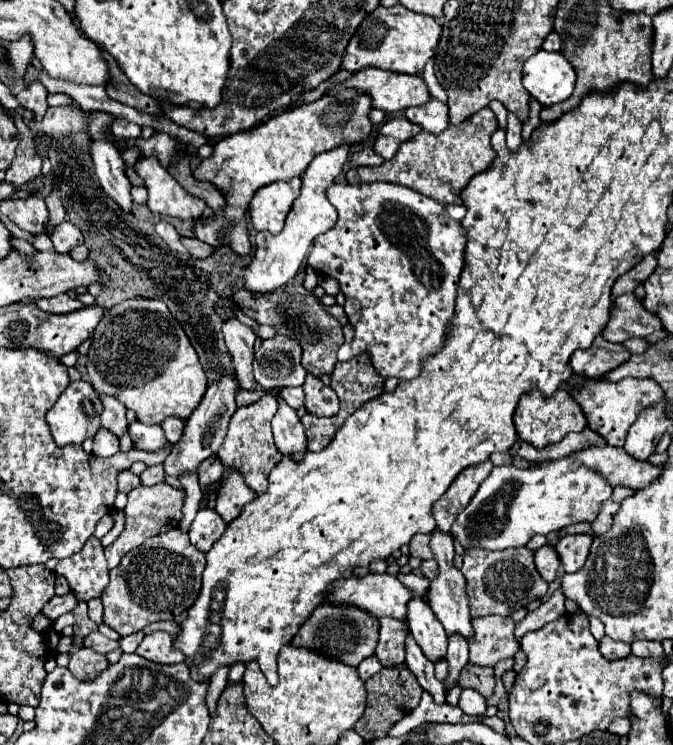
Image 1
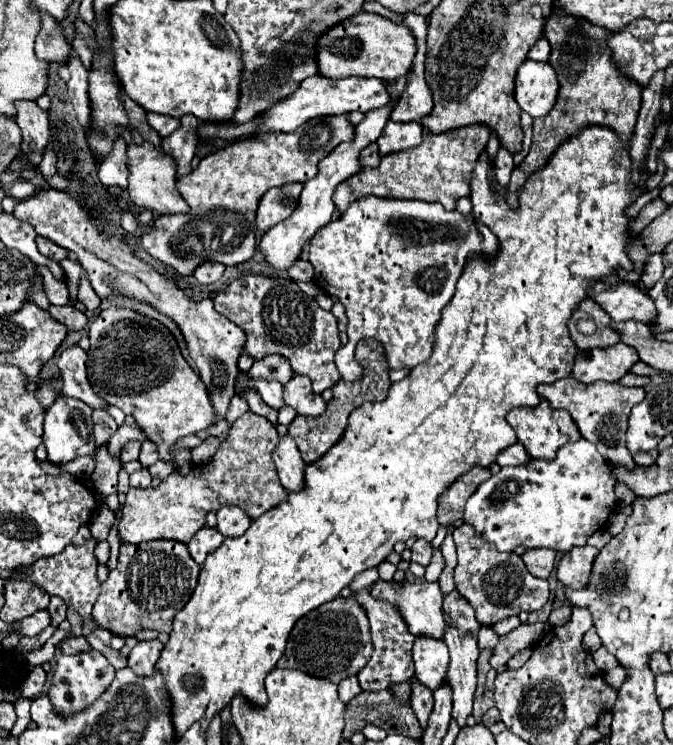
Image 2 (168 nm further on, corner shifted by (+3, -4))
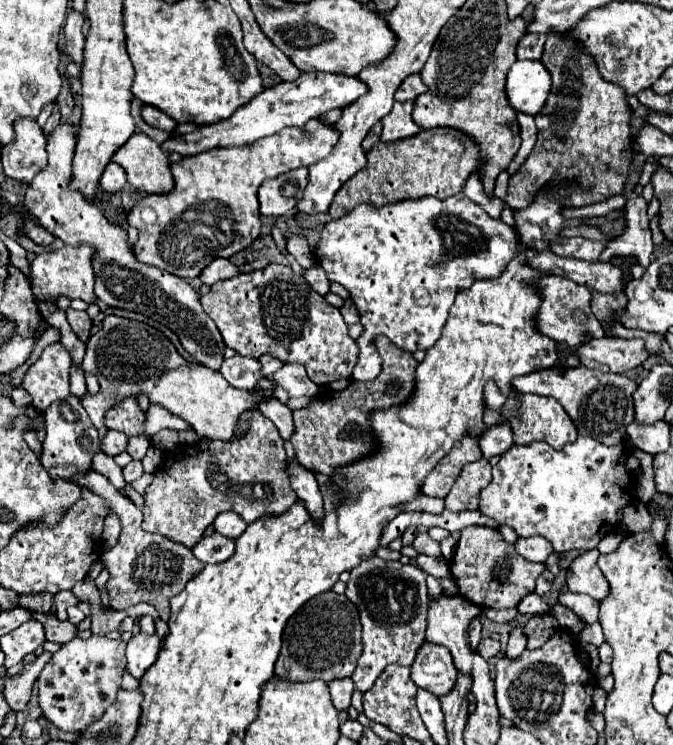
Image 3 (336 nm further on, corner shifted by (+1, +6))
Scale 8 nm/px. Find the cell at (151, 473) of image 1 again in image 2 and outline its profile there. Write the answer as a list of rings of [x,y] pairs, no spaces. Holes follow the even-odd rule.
[[[146,468],[130,474],[130,486],[132,488],[146,488],[146,486],[150,486],[150,482],[152,482],[152,476]]]

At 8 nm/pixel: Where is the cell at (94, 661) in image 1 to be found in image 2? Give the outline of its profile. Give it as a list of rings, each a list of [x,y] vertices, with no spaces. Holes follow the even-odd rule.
[[[98,650],[74,654],[74,656],[60,656],[54,668],[52,684],[48,688],[48,698],[52,700],[52,706],[60,716],[74,716],[76,712],[88,708],[88,704],[94,704],[108,690],[108,684],[112,684],[114,674],[116,674],[114,666]]]

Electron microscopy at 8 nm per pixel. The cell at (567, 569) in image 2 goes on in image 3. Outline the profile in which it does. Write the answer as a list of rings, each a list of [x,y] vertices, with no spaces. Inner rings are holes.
[[[598,548],[576,556],[566,570],[566,586],[570,592],[582,592],[596,600],[606,598],[608,582],[598,568]]]

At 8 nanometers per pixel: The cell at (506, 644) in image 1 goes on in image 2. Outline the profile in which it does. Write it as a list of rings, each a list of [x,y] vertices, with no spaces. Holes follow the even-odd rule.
[[[488,626],[480,628],[480,634],[478,634],[478,646],[480,648],[494,648],[498,640],[500,638],[496,636],[496,632],[492,628],[488,628]]]

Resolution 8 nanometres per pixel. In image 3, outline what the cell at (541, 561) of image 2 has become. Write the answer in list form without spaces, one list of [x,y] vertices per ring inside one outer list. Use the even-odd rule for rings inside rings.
[[[532,536],[532,538],[518,538],[516,540],[516,552],[524,556],[530,562],[546,562],[548,556],[554,552],[552,544],[542,538],[542,536]]]

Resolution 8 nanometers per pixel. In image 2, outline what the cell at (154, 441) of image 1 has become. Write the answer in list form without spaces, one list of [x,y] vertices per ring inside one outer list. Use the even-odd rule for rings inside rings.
[[[138,440],[126,442],[126,444],[122,446],[122,452],[120,452],[120,460],[122,460],[122,462],[130,462],[130,460],[136,460],[136,458],[138,458],[138,454],[140,454],[140,444],[142,444],[142,442],[138,442]]]

